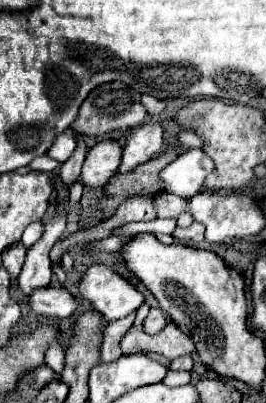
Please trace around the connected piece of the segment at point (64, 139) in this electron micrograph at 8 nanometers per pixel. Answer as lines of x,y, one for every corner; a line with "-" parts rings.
68,131
68,133
60,133
60,135
54,139
54,143
52,143
52,147
48,149
46,155
48,155
50,159
56,159
56,161
64,163
66,159
72,157
74,149
76,149
76,139
74,139
74,133

